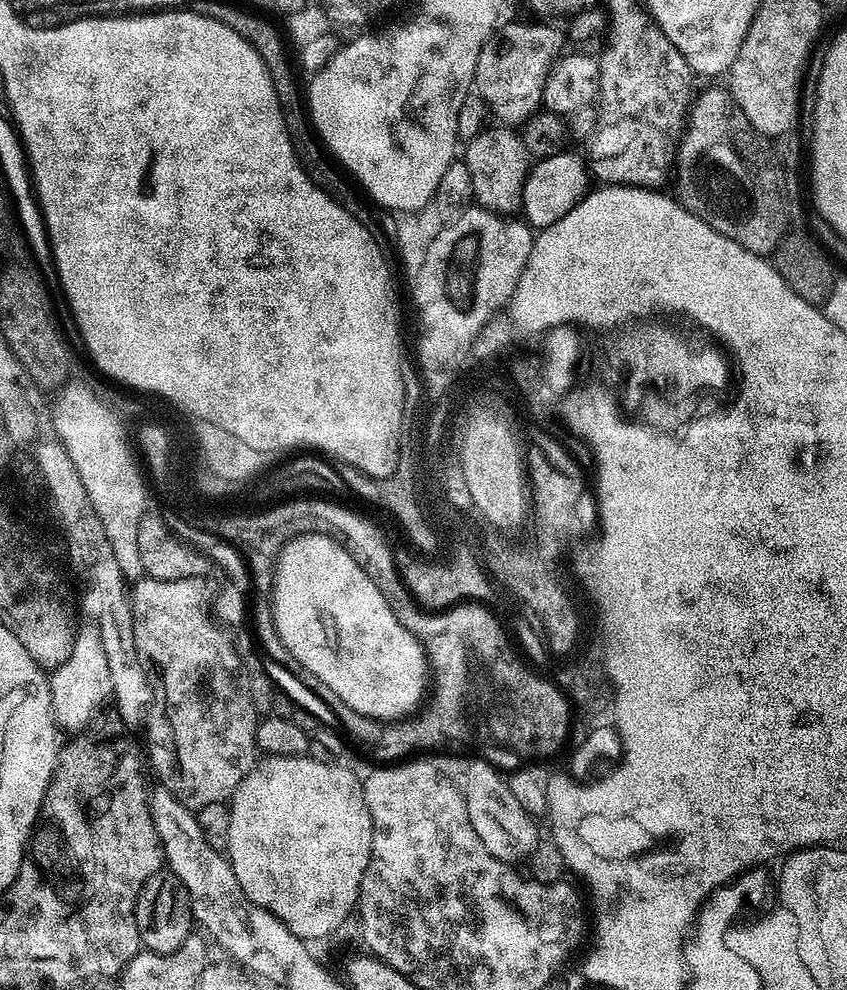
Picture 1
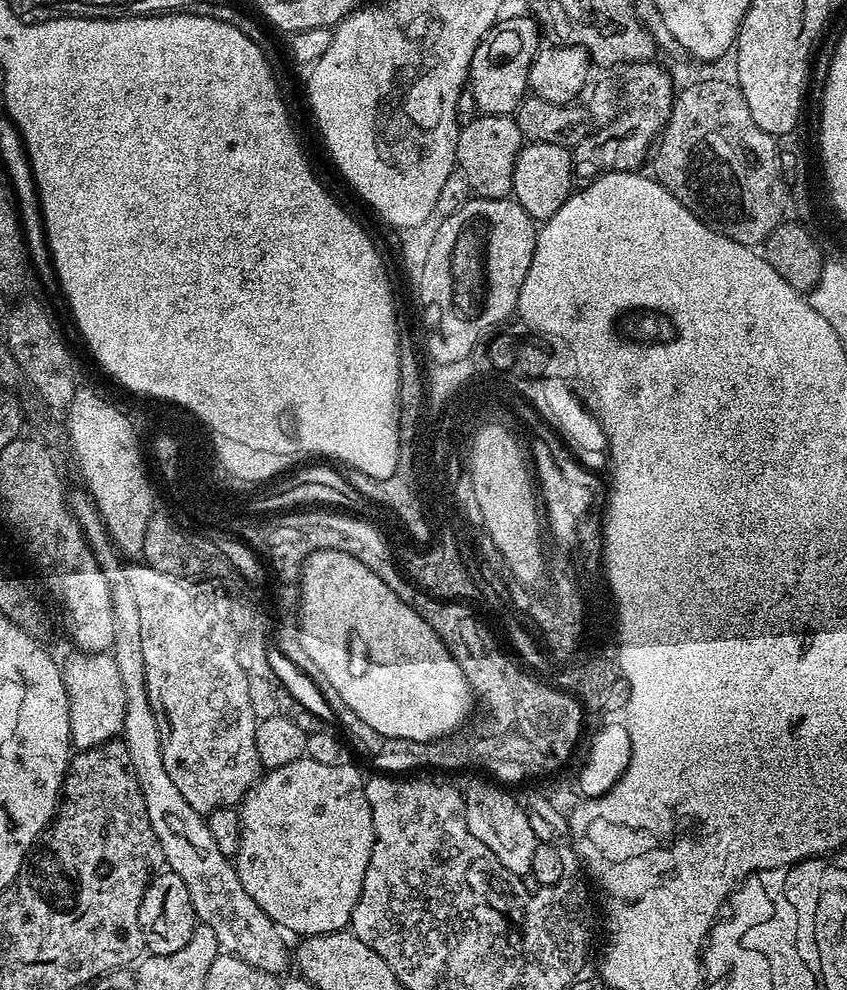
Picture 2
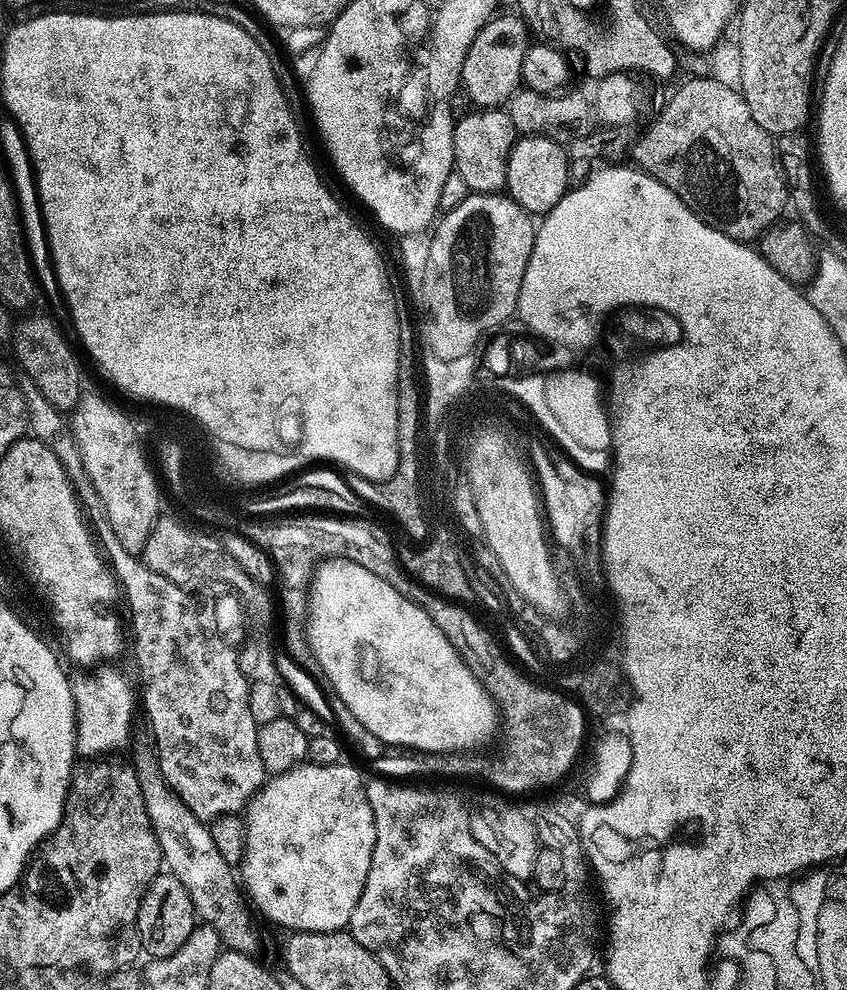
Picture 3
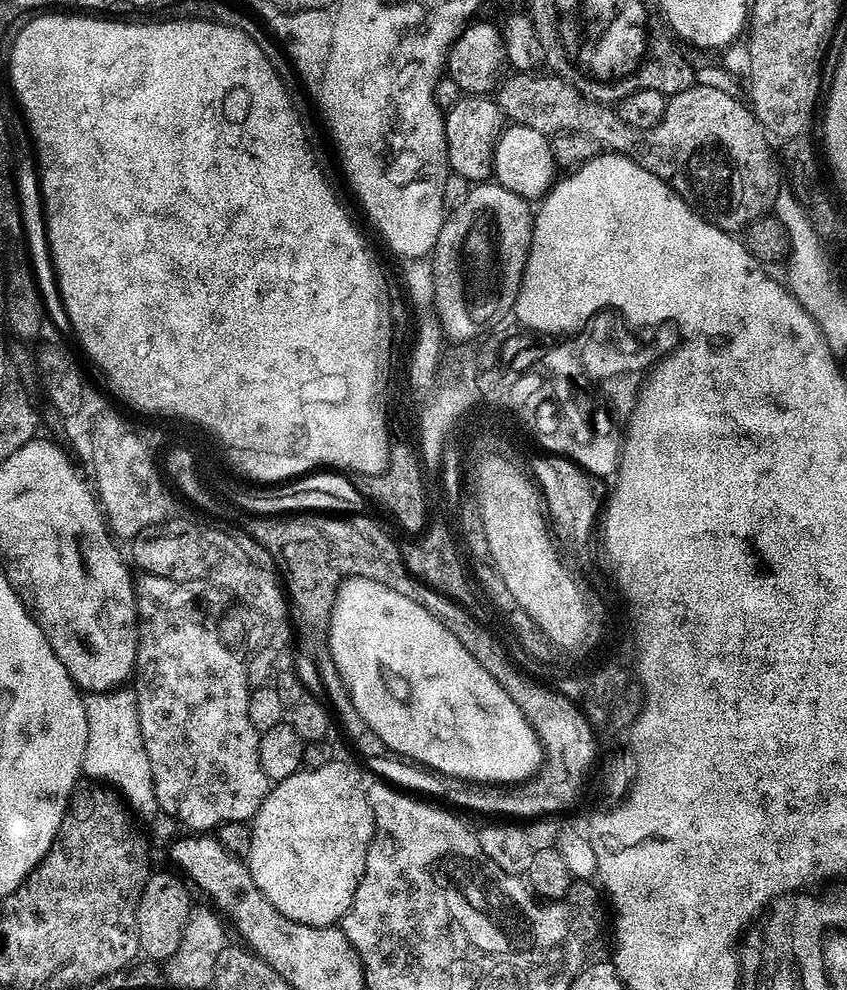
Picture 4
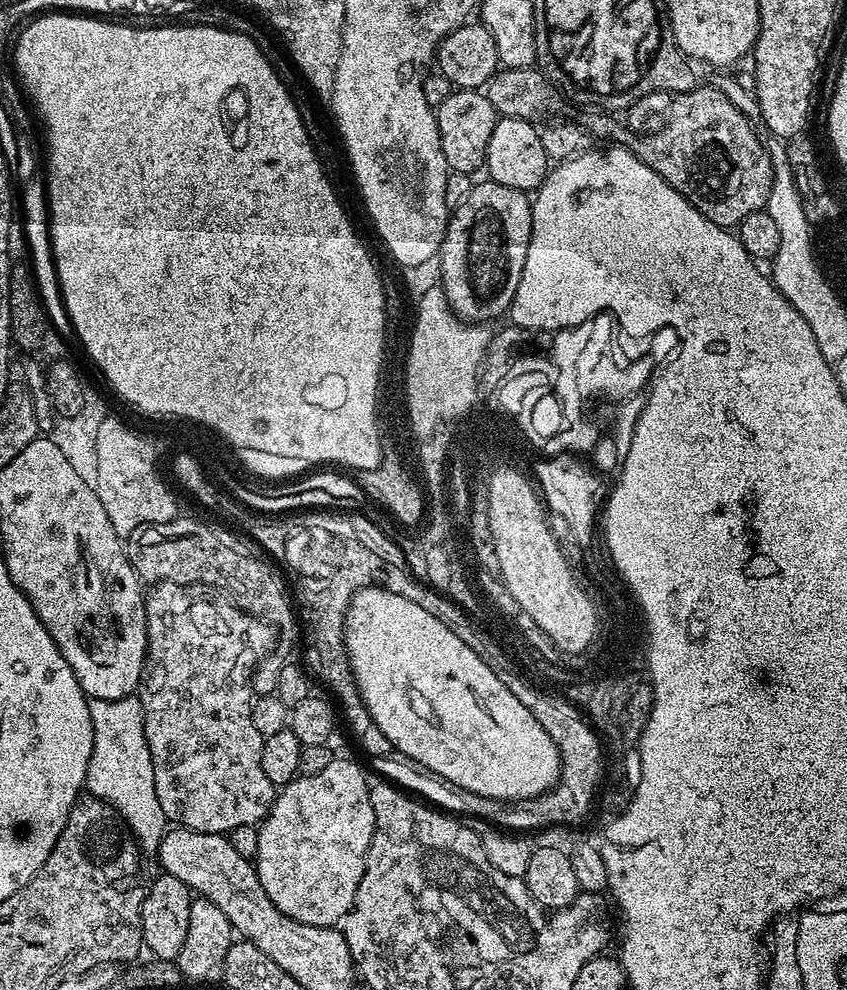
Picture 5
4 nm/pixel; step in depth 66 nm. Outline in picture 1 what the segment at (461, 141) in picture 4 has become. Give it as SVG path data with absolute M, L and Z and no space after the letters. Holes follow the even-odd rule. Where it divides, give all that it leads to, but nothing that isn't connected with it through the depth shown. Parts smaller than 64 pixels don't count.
M508 126L485 127L475 138L467 141L462 159L466 170L470 170L472 198L479 207L489 212L516 214L522 208L522 190L528 177L530 157L524 137L519 131Z

